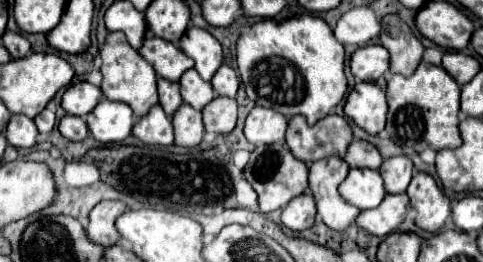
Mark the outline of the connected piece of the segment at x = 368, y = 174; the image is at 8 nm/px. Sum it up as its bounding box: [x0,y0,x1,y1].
[338,169,384,211]

